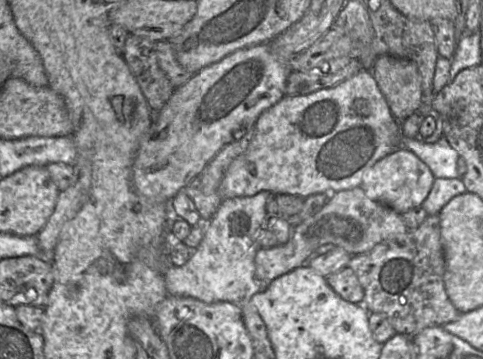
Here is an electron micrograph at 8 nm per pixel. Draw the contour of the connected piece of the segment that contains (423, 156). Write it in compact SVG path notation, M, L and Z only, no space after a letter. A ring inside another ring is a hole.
M444 135L435 143L427 143L420 137L403 139L402 146L421 159L435 178L462 178L457 170L459 154Z

